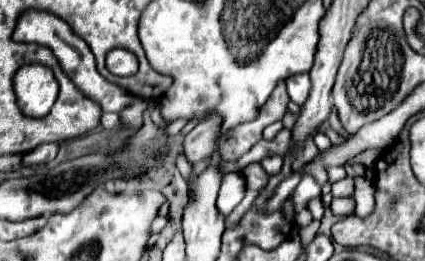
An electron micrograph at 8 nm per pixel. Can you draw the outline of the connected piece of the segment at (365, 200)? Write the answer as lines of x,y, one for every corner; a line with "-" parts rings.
364,177
355,178
355,193
354,199
356,201
356,207
354,213
359,217
366,217
374,210
375,189
372,181
366,180

